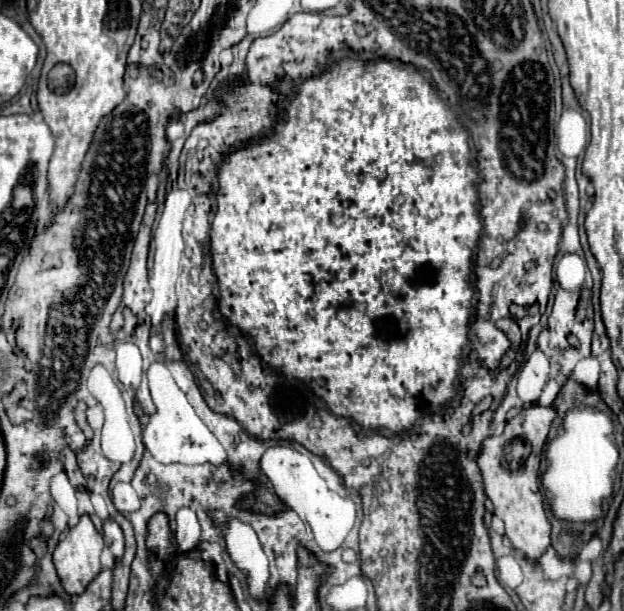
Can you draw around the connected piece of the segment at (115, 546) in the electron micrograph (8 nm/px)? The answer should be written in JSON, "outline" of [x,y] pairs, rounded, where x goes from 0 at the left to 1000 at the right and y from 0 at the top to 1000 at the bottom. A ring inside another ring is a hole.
{"outline":[[[183,849],[167,856],[167,882],[176,889],[176,902],[186,912],[186,918],[192,918],[199,908],[199,876]]]}

